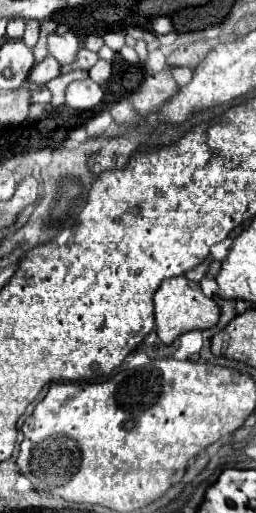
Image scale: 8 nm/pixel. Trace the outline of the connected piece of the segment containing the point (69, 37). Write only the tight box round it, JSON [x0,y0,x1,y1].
[47,32,77,64]

